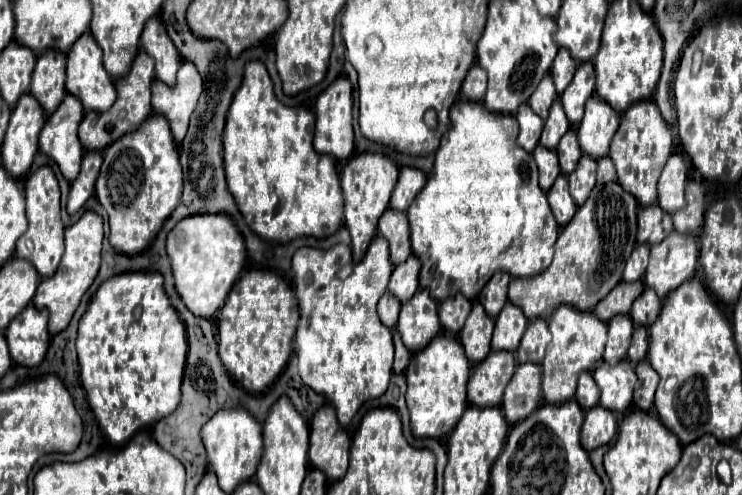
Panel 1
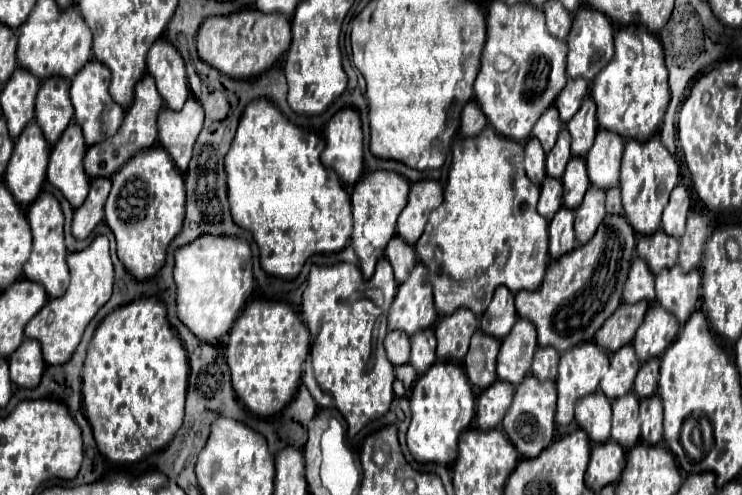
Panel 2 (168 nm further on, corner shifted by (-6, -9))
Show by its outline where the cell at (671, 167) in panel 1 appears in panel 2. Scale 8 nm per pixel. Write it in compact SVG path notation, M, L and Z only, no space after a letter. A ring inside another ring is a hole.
M680 183L674 187L670 201L662 213L662 229L672 237L682 237L686 227L686 215L690 211L690 197L686 187Z

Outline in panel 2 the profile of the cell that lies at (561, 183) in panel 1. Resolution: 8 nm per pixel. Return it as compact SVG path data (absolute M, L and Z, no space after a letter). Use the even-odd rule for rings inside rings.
M562 207L550 221L550 227L548 227L550 261L558 261L560 257L564 257L566 253L572 253L572 249L578 247L572 223L574 223L574 213L566 207Z

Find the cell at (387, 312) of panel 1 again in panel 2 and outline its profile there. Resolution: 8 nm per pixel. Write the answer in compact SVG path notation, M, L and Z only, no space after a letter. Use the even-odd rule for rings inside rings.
M392 331L386 339L384 339L384 349L388 355L388 361L394 367L400 367L404 363L408 363L410 357L410 339L406 333L400 331Z

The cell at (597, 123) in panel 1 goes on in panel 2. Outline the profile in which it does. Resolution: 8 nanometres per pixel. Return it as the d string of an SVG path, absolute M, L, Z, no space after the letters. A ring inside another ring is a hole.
M598 131L592 149L586 155L586 167L590 183L600 189L612 189L620 183L620 163L622 163L624 141L616 133Z

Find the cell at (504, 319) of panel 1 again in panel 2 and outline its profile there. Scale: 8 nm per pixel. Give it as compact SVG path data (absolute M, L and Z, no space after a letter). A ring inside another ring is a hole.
M518 319L512 327L512 331L508 333L506 339L502 339L502 347L500 347L500 355L498 355L498 379L508 381L510 385L518 385L530 371L532 365L532 357L534 351L538 347L538 339L536 339L536 329L528 319Z

